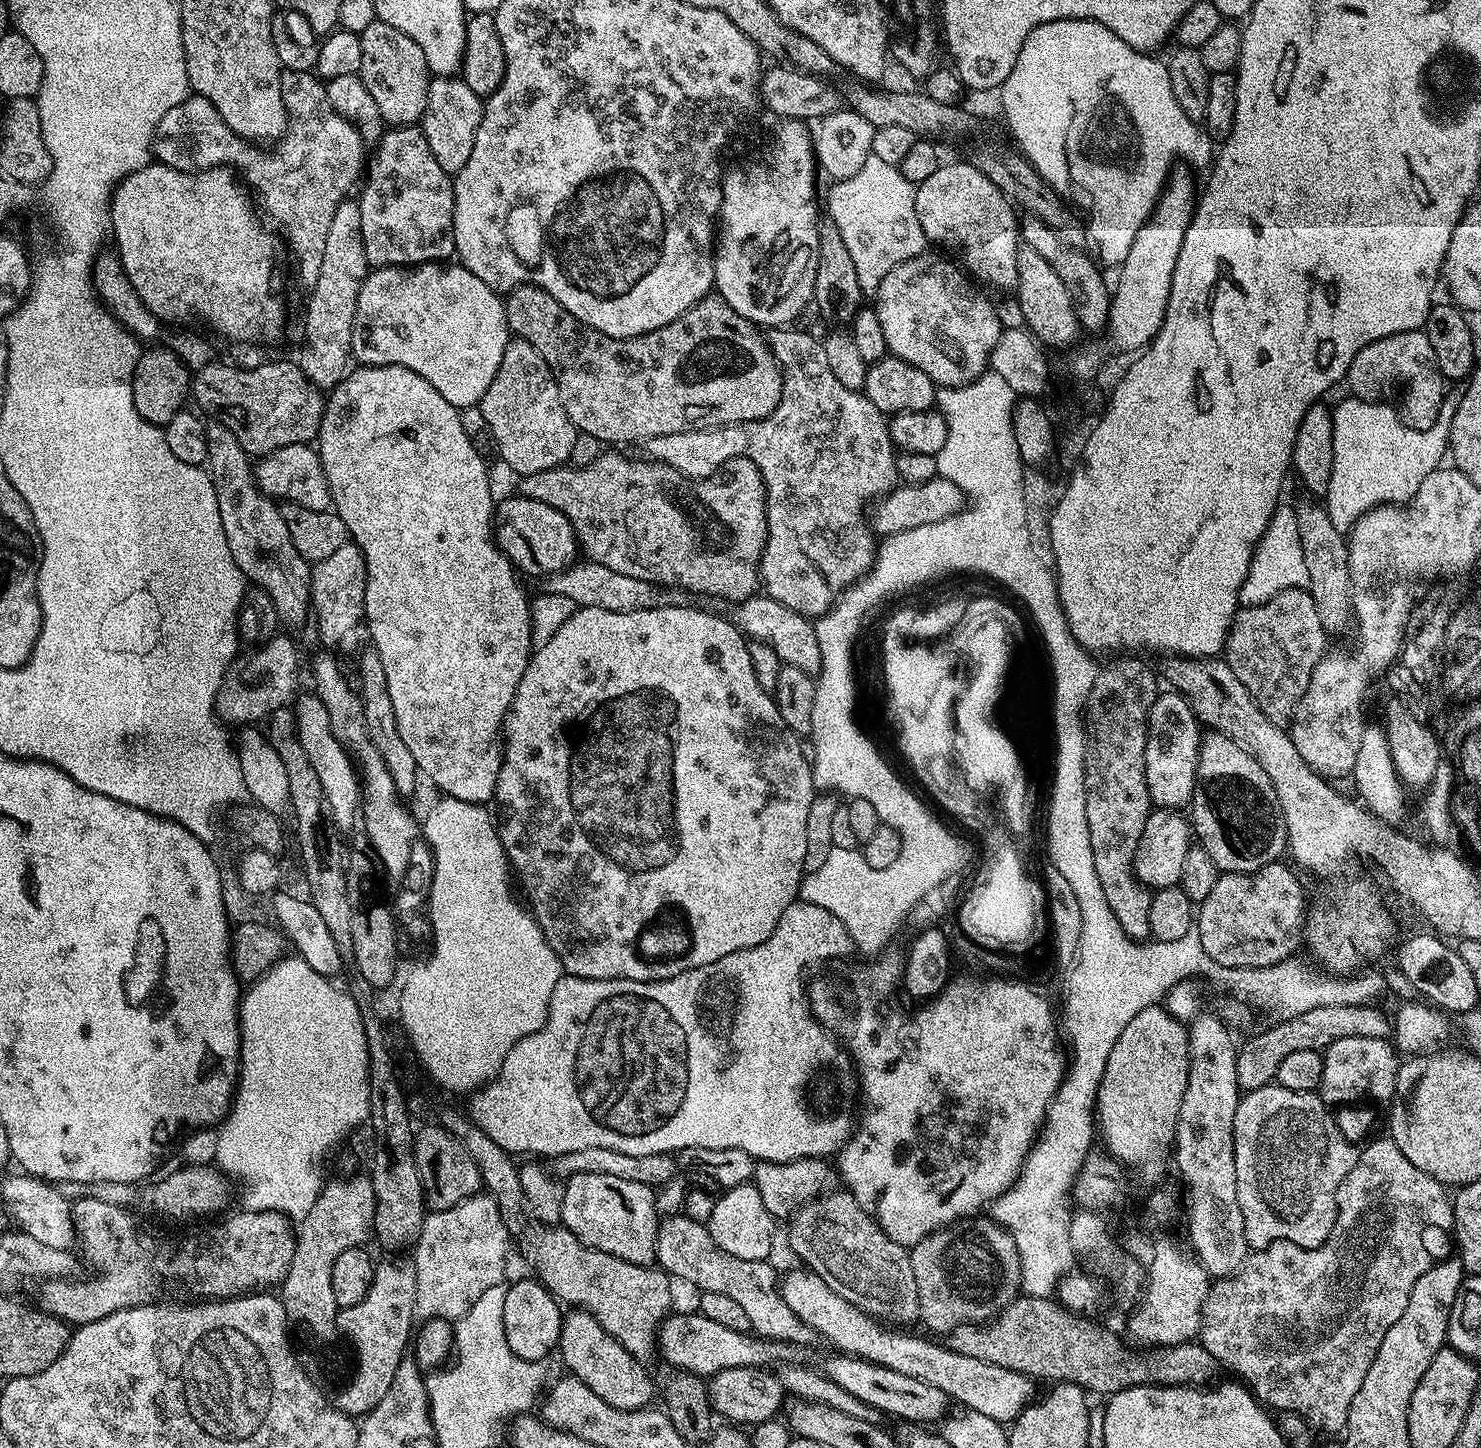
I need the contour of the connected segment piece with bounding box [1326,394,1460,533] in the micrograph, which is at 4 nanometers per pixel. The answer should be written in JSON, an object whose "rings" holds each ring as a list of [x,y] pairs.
{"rings":[[[1459,395],[1450,396],[1442,400],[1436,426],[1429,432],[1408,429],[1395,407],[1379,404],[1376,398],[1347,398],[1331,409],[1334,462],[1326,507],[1339,532],[1347,533],[1358,517],[1381,504],[1407,505],[1425,478],[1441,467],[1451,418],[1460,400]]]}

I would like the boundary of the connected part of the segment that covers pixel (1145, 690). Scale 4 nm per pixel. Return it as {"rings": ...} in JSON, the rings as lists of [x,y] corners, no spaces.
{"rings":[[[1116,658],[1113,664],[1108,664],[1097,671],[1094,678],[1094,686],[1090,686],[1090,694],[1084,703],[1084,793],[1086,794],[1086,822],[1090,830],[1090,846],[1094,850],[1094,870],[1098,870],[1098,882],[1102,882],[1102,890],[1106,894],[1106,902],[1122,930],[1128,935],[1130,940],[1144,942],[1152,936],[1150,930],[1150,904],[1153,893],[1145,888],[1136,879],[1134,865],[1136,863],[1136,853],[1140,846],[1140,839],[1144,833],[1144,827],[1148,821],[1150,811],[1150,801],[1148,799],[1148,787],[1146,786],[1146,766],[1144,765],[1144,755],[1146,754],[1146,734],[1148,733],[1148,715],[1150,706],[1156,700],[1158,687],[1156,688],[1156,676],[1140,660],[1128,660],[1132,658]]]}

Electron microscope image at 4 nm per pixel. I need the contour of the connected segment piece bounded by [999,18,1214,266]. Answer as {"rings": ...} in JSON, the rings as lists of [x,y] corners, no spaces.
{"rings":[[[1091,18],[1055,20],[1038,26],[1028,35],[1018,54],[1018,62],[1014,62],[1014,70],[1010,70],[1006,82],[999,87],[1002,94],[1002,110],[1004,111],[1002,120],[1003,123],[1008,123],[1008,128],[1012,131],[1013,138],[1016,139],[1012,139],[1015,147],[1019,149],[1025,160],[1032,163],[1032,169],[1049,187],[1067,201],[1073,209],[1081,208],[1084,211],[1084,216],[1088,219],[1086,236],[1089,241],[1096,240],[1092,244],[1093,250],[1091,249],[1091,251],[1098,257],[1101,265],[1119,266],[1124,263],[1126,254],[1130,254],[1130,246],[1134,246],[1134,238],[1138,234],[1138,230],[1142,230],[1142,226],[1152,217],[1156,202],[1170,175],[1169,165],[1173,163],[1171,160],[1175,156],[1186,155],[1191,144],[1194,163],[1206,163],[1205,165],[1207,165],[1214,156],[1214,144],[1208,133],[1198,130],[1197,125],[1184,113],[1182,106],[1178,106],[1178,102],[1174,98],[1174,90],[1170,90],[1170,74],[1167,63],[1163,59],[1155,60],[1154,57],[1155,55],[1131,48],[1126,42],[1122,42],[1122,38],[1118,38],[1118,34],[1114,34],[1106,26],[1099,24],[1097,20]]]}

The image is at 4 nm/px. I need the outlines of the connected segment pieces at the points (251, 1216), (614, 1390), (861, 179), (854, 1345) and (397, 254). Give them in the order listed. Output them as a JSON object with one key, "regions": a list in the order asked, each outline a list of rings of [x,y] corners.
{"regions":[[[[84,1196],[81,1198],[81,1200],[75,1201],[75,1203],[72,1204],[72,1221],[74,1222],[74,1226],[76,1227],[76,1238],[78,1241],[78,1249],[80,1248],[79,1255],[82,1257],[84,1255],[84,1260],[86,1263],[89,1264],[90,1267],[92,1267],[92,1272],[93,1276],[88,1276],[85,1278],[85,1280],[74,1280],[75,1278],[48,1278],[43,1281],[40,1285],[40,1301],[38,1301],[38,1307],[41,1312],[49,1312],[52,1316],[57,1316],[59,1320],[63,1320],[65,1324],[69,1326],[79,1326],[81,1324],[93,1324],[94,1322],[98,1322],[102,1318],[106,1318],[110,1314],[114,1314],[118,1310],[122,1310],[123,1308],[137,1308],[138,1306],[142,1306],[143,1304],[154,1304],[157,1303],[161,1299],[160,1296],[164,1292],[164,1287],[167,1286],[167,1284],[181,1284],[182,1287],[185,1288],[186,1291],[188,1292],[193,1292],[194,1295],[193,1297],[196,1298],[211,1298],[213,1301],[217,1300],[226,1300],[229,1298],[239,1298],[245,1294],[252,1294],[255,1293],[257,1290],[268,1290],[271,1288],[268,1288],[273,1284],[273,1286],[279,1286],[283,1284],[284,1279],[286,1278],[286,1274],[290,1270],[290,1262],[294,1258],[294,1246],[296,1245],[296,1232],[294,1231],[294,1224],[293,1221],[289,1220],[287,1216],[284,1216],[281,1214],[281,1212],[249,1212],[247,1210],[239,1210],[240,1212],[236,1212],[233,1214],[233,1216],[228,1216],[225,1215],[223,1219],[225,1218],[224,1221],[221,1222],[221,1224],[212,1224],[209,1226],[209,1228],[200,1228],[197,1230],[197,1232],[192,1232],[189,1234],[189,1236],[184,1236],[181,1238],[180,1241],[176,1241],[174,1237],[172,1236],[155,1236],[154,1233],[151,1232],[150,1229],[148,1228],[143,1228],[142,1225],[139,1224],[138,1221],[136,1221],[136,1216],[132,1212],[127,1212],[129,1209],[125,1207],[123,1204],[111,1204],[110,1202],[98,1202],[98,1198],[94,1198],[93,1196]]],[[[583,1310],[569,1311],[563,1317],[560,1325],[560,1343],[558,1356],[564,1359],[564,1364],[569,1373],[577,1376],[602,1402],[614,1406],[623,1412],[633,1412],[639,1408],[649,1407],[652,1400],[657,1399],[658,1384],[652,1381],[652,1376],[647,1372],[641,1361],[631,1356],[626,1349],[611,1334],[595,1320],[591,1313]]],[[[870,155],[862,168],[853,177],[837,180],[828,192],[827,215],[838,226],[842,234],[842,242],[846,242],[846,250],[850,250],[850,258],[854,258],[854,270],[858,270],[858,282],[861,293],[872,294],[880,284],[902,262],[921,255],[922,233],[918,214],[916,213],[916,188],[900,173],[899,167],[890,162],[882,162],[882,158]]],[[[796,1266],[793,1272],[783,1273],[779,1281],[780,1294],[798,1318],[815,1332],[817,1337],[825,1336],[841,1353],[860,1356],[871,1364],[884,1364],[898,1374],[918,1378],[930,1386],[938,1386],[948,1396],[949,1401],[957,1405],[978,1410],[986,1418],[1001,1422],[1011,1422],[1027,1408],[1033,1399],[1033,1381],[1014,1370],[958,1354],[943,1343],[935,1344],[932,1340],[923,1340],[920,1336],[906,1336],[905,1331],[886,1332],[867,1312],[854,1307],[846,1298],[834,1294],[818,1274],[808,1271],[803,1266]]],[[[392,126],[385,131],[380,137],[376,148],[371,149],[370,155],[366,160],[366,179],[363,181],[362,187],[359,189],[358,203],[362,210],[362,238],[364,244],[368,248],[368,262],[372,266],[419,266],[421,264],[430,264],[433,262],[447,261],[447,256],[450,257],[455,253],[456,243],[454,242],[454,183],[453,177],[446,170],[442,170],[442,166],[438,166],[438,158],[434,158],[434,154],[430,150],[430,142],[426,142],[423,131],[416,126]]]]}

